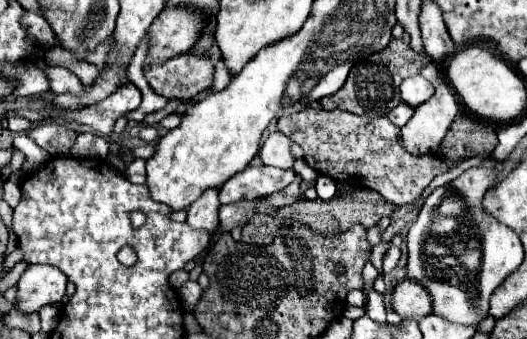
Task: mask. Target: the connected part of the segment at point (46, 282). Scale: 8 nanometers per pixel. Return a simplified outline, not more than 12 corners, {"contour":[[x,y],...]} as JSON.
{"contour":[[31,264],[17,282],[17,308],[35,312],[65,296],[67,276]]}

